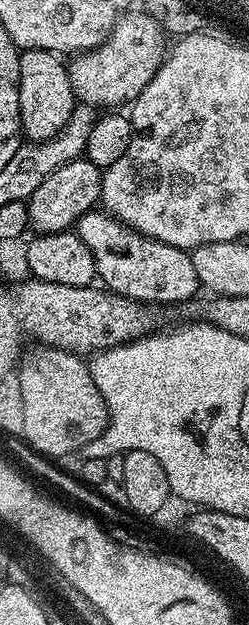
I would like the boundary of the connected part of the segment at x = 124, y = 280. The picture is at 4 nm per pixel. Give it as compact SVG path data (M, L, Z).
M95 209L80 216L76 233L84 245L92 249L98 270L97 278L103 279L101 282L111 294L128 297L139 303L163 305L162 303L182 303L200 291L199 284L192 281L191 252L164 245L152 237L142 235L105 210Z

